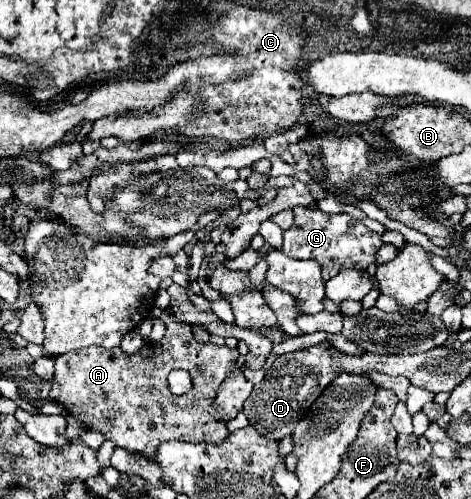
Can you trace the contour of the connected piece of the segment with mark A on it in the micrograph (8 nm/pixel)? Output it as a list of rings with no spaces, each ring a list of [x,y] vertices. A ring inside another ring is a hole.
[[[155,308],[153,316],[161,316],[161,320],[165,320],[167,332],[161,342],[145,344],[135,354],[127,354],[121,348],[105,350],[99,346],[61,354],[55,360],[55,376],[51,380],[49,398],[63,404],[65,410],[89,430],[103,432],[115,446],[143,456],[151,456],[151,452],[155,452],[155,448],[165,440],[223,442],[229,436],[227,426],[225,422],[211,420],[211,416],[207,416],[207,408],[211,408],[221,382],[231,372],[233,360],[239,358],[239,350],[215,346],[211,342],[197,342],[191,326],[187,322],[179,322],[171,312]],[[173,368],[193,371],[191,378],[195,396],[171,393],[167,386],[167,374]]]

